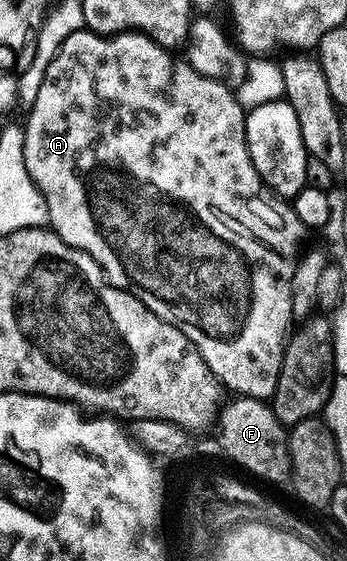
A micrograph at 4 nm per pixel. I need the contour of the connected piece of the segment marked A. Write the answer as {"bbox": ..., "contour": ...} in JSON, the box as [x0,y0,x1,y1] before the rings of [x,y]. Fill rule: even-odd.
{"bbox":[22,28,306,400],"contour":[[[85,28],[66,36],[50,60],[46,76],[42,76],[38,96],[34,96],[30,104],[29,110],[32,111],[28,114],[28,123],[24,122],[22,126],[26,172],[46,200],[48,226],[61,240],[89,254],[111,285],[120,290],[131,290],[134,297],[142,300],[142,304],[154,312],[154,316],[178,327],[198,348],[221,387],[228,389],[229,386],[233,390],[231,393],[236,396],[268,400],[276,391],[286,343],[294,326],[292,281],[301,253],[300,237],[306,234],[306,228],[302,220],[298,220],[291,205],[268,189],[258,176],[246,144],[246,110],[240,107],[239,100],[232,95],[235,93],[218,80],[210,80],[194,72],[187,60],[180,60],[172,70],[172,58],[168,54],[171,53],[165,47],[139,32],[105,36]]]}

